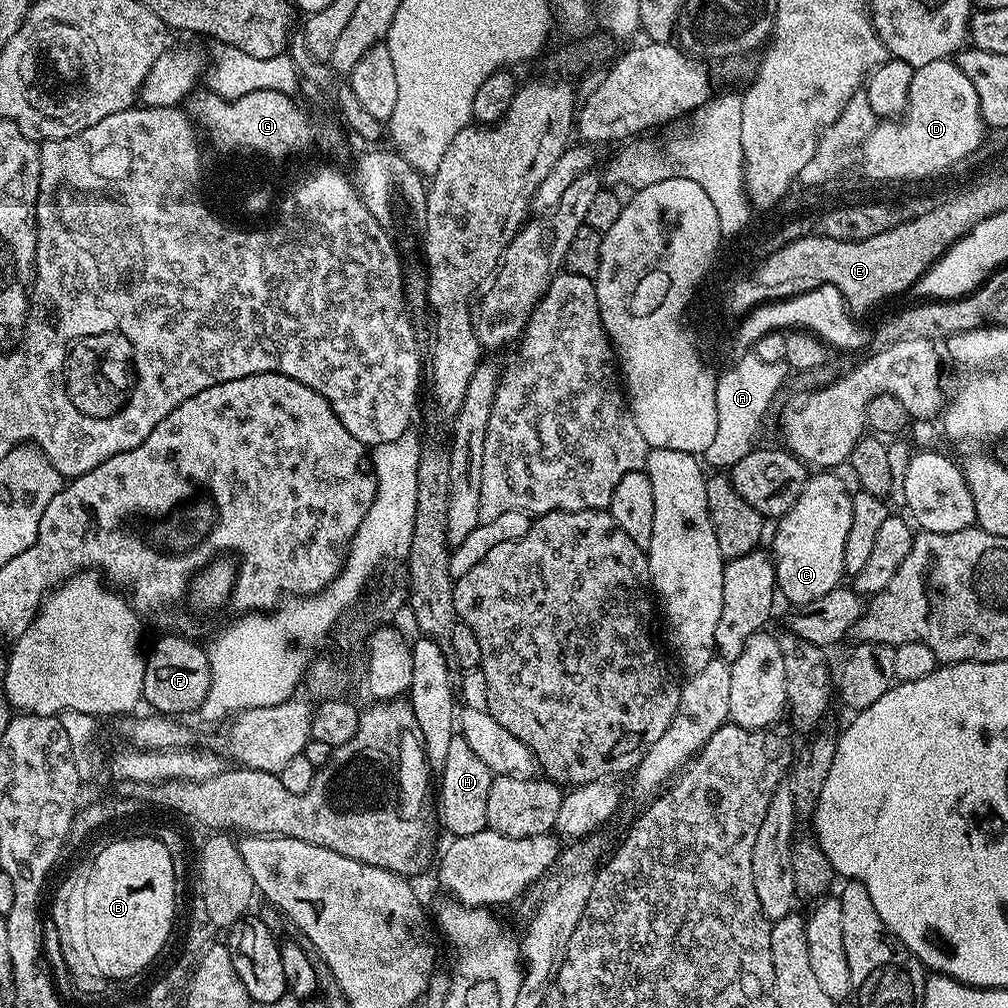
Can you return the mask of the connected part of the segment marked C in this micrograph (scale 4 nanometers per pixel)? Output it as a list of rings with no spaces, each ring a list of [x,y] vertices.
[[[816,470],[807,477],[797,500],[787,513],[779,517],[776,537],[772,540],[770,556],[776,569],[776,587],[781,597],[789,600],[789,605],[814,602],[814,598],[822,598],[822,594],[830,594],[830,590],[841,587],[845,579],[842,550],[846,548],[846,534],[850,534],[850,514],[852,513],[852,492],[836,477],[832,470]]]

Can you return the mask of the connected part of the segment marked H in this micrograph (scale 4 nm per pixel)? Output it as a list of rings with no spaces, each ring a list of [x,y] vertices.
[[[455,735],[450,738],[450,746],[446,753],[446,766],[439,769],[438,784],[440,780],[440,818],[444,822],[444,828],[449,832],[449,837],[465,836],[466,834],[478,834],[488,828],[486,822],[486,798],[490,798],[490,786],[494,774],[474,750],[470,750],[469,743],[462,735]]]

